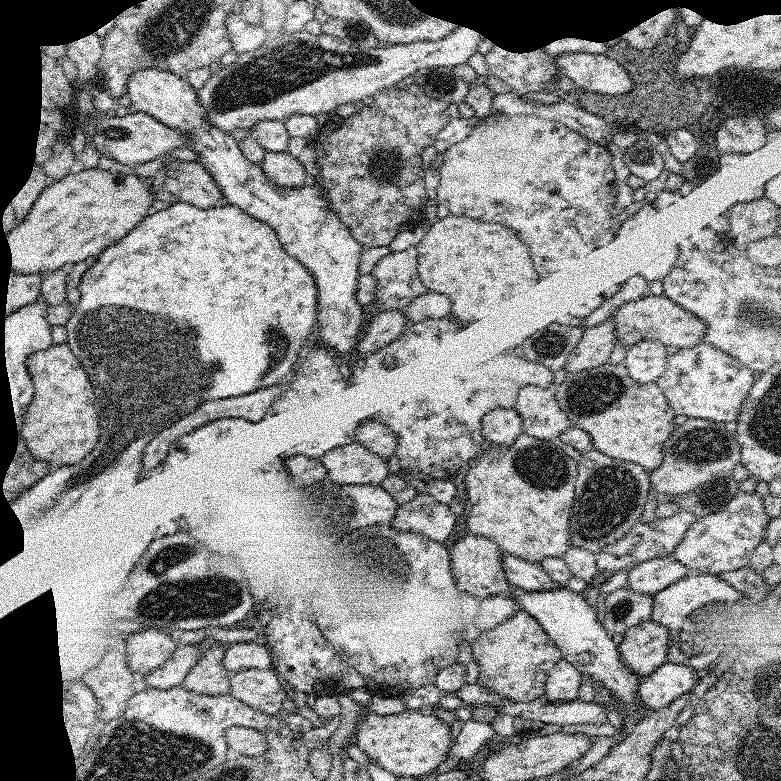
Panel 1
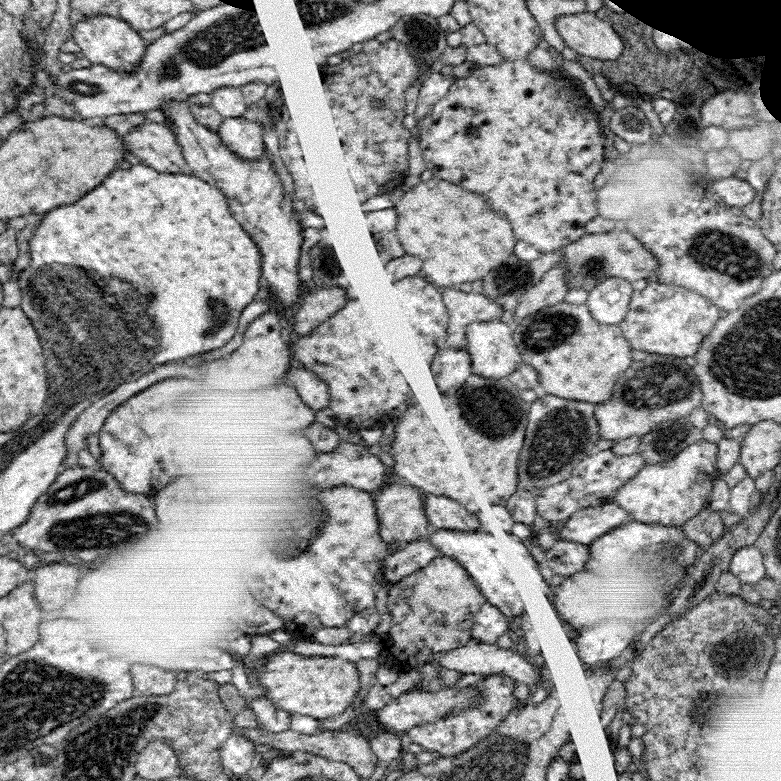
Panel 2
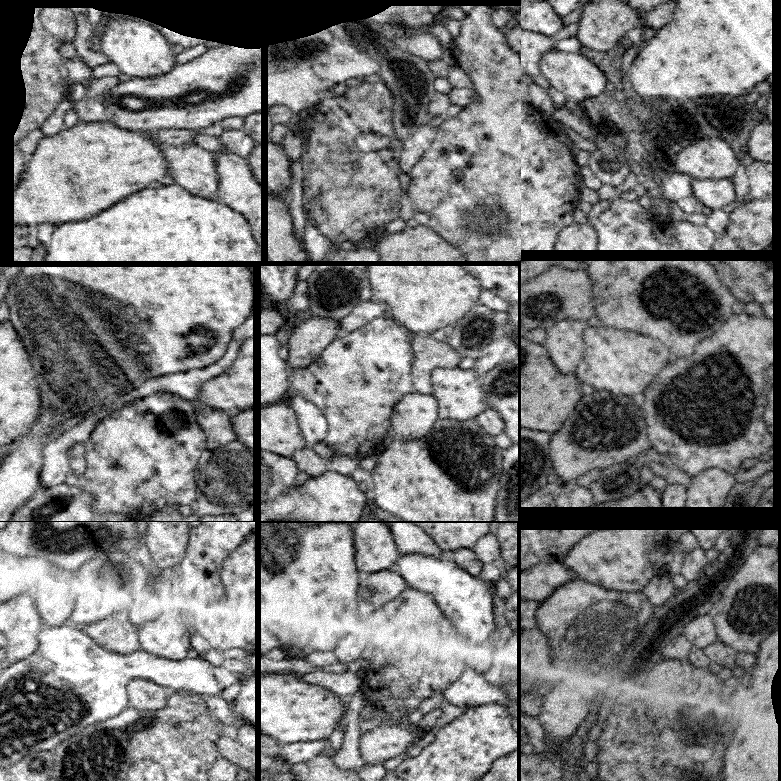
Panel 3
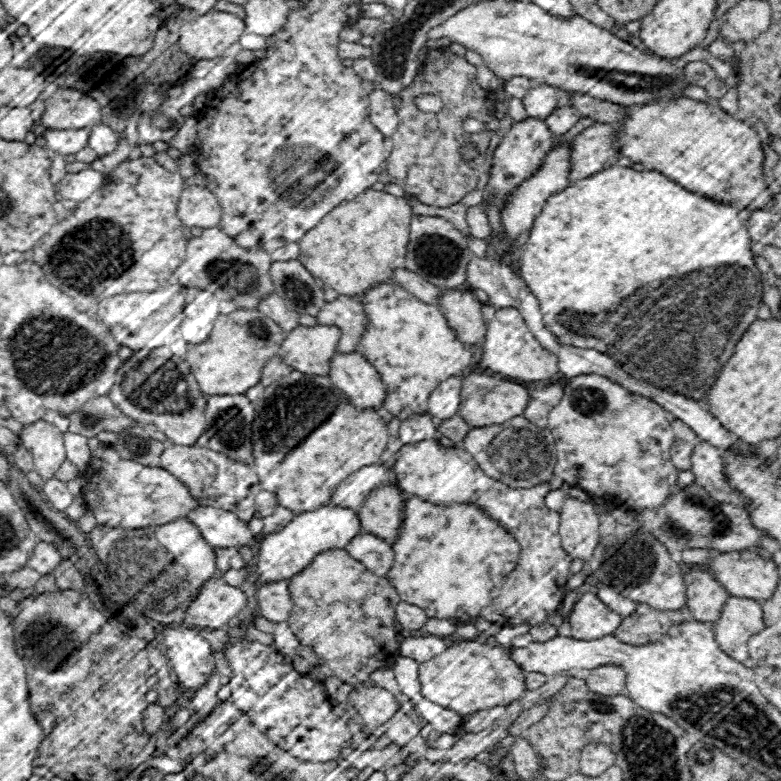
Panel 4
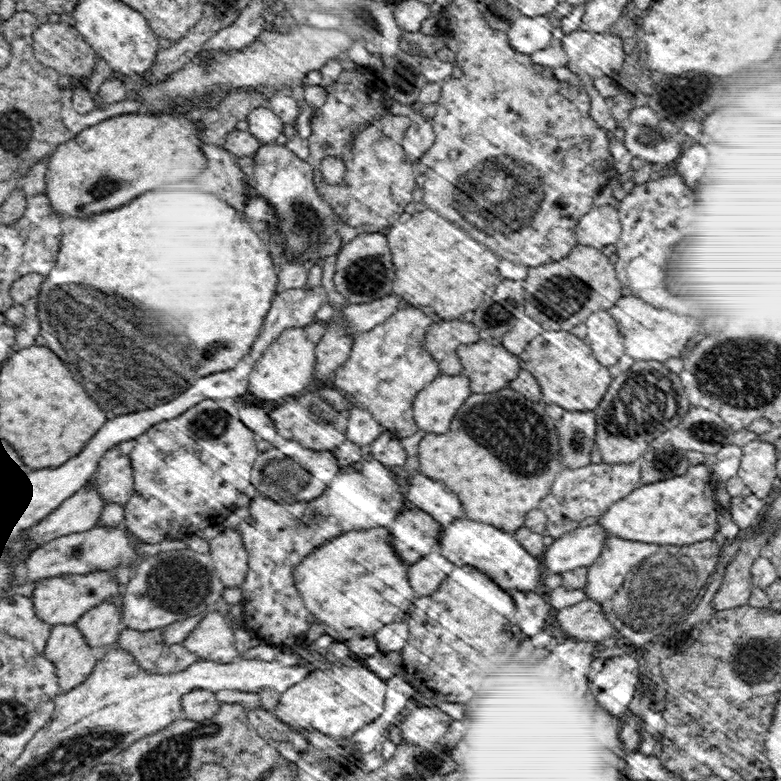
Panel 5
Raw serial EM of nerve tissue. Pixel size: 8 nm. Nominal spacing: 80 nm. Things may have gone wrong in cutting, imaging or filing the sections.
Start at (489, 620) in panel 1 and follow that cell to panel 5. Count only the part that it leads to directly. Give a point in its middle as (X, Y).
(425, 577)

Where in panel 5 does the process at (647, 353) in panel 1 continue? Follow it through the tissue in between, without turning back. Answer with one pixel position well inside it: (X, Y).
(602, 332)

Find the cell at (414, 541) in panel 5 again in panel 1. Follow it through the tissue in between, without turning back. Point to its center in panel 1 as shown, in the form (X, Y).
(477, 563)

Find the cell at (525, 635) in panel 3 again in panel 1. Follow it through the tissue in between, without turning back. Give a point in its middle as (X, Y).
(645, 648)

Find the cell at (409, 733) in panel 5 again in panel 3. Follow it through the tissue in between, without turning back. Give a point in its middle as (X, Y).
(388, 742)

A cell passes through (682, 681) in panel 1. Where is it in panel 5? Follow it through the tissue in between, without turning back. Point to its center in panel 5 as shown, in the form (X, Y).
(614, 687)

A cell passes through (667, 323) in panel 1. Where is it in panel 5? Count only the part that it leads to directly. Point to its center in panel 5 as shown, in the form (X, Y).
(559, 296)

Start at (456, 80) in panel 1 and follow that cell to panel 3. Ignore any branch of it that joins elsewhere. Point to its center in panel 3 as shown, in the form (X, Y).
(411, 83)

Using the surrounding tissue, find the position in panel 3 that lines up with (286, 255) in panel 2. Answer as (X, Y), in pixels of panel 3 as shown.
(288, 278)

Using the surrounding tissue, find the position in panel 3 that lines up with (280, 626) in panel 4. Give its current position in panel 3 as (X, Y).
(476, 671)

